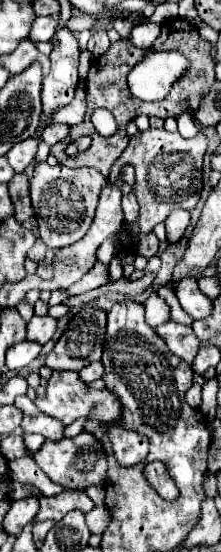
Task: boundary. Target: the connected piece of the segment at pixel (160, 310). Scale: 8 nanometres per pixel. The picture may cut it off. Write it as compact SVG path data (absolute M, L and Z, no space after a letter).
M152 293L144 301L144 307L146 307L146 323L150 327L158 327L160 323L166 323L170 319L170 307L164 299L158 297L158 293Z

